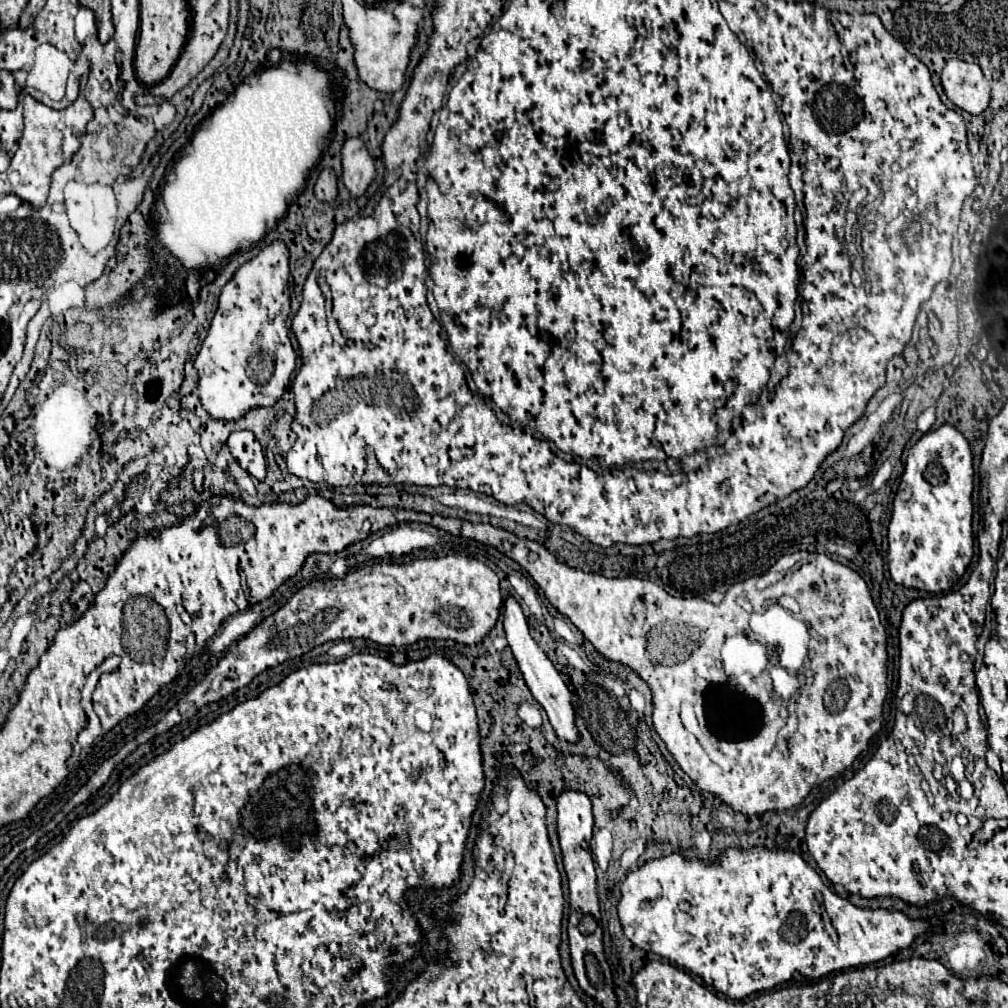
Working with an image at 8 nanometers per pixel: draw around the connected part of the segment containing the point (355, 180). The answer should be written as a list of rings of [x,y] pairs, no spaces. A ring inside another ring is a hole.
[[[347,138],[341,150],[343,182],[351,196],[361,196],[375,178],[375,160],[361,138]]]

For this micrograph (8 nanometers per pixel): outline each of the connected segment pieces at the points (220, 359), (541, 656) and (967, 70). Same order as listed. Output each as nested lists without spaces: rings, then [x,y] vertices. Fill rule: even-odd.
[[[275,240],[255,258],[239,266],[233,278],[225,284],[209,334],[195,358],[195,368],[199,372],[199,398],[213,418],[237,420],[253,406],[273,406],[283,394],[297,360],[289,340],[289,312],[289,248],[285,248],[281,240]]]
[[[513,598],[505,600],[503,626],[505,626],[505,638],[507,638],[507,642],[509,642],[511,650],[513,650],[513,656],[515,656],[515,660],[519,664],[519,670],[521,670],[523,678],[525,678],[525,684],[529,686],[535,700],[545,708],[555,734],[565,742],[577,742],[579,740],[579,730],[575,726],[575,710],[573,710],[573,704],[571,704],[571,692],[569,692],[567,684],[563,682],[563,678],[559,676],[559,672],[555,670],[553,662],[547,658],[547,654],[531,638],[527,620],[523,616],[523,610]]]
[[[949,60],[941,74],[941,84],[947,98],[969,114],[981,114],[989,106],[991,86],[981,68],[973,62]]]

